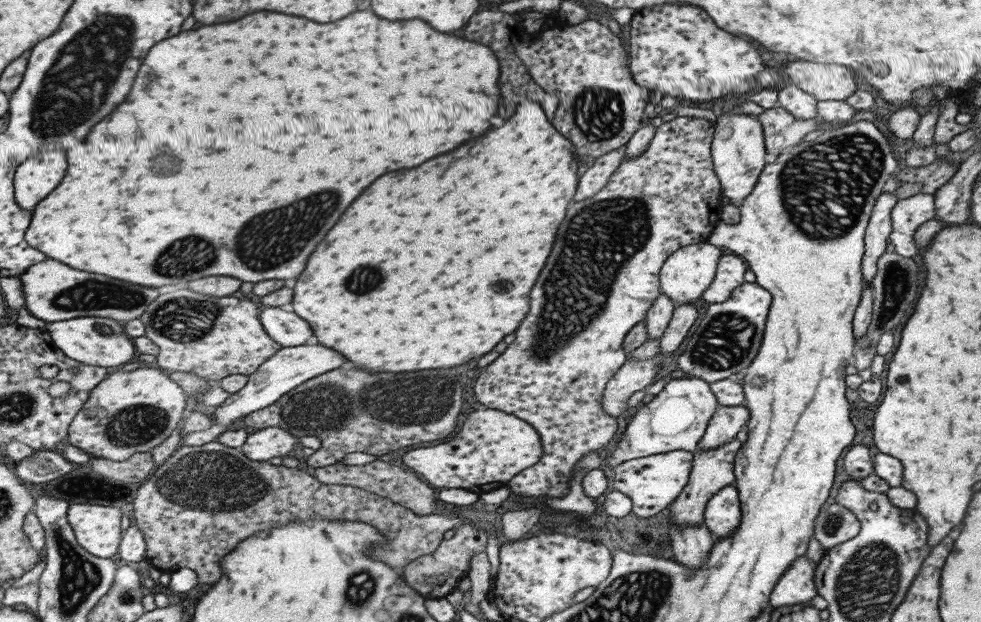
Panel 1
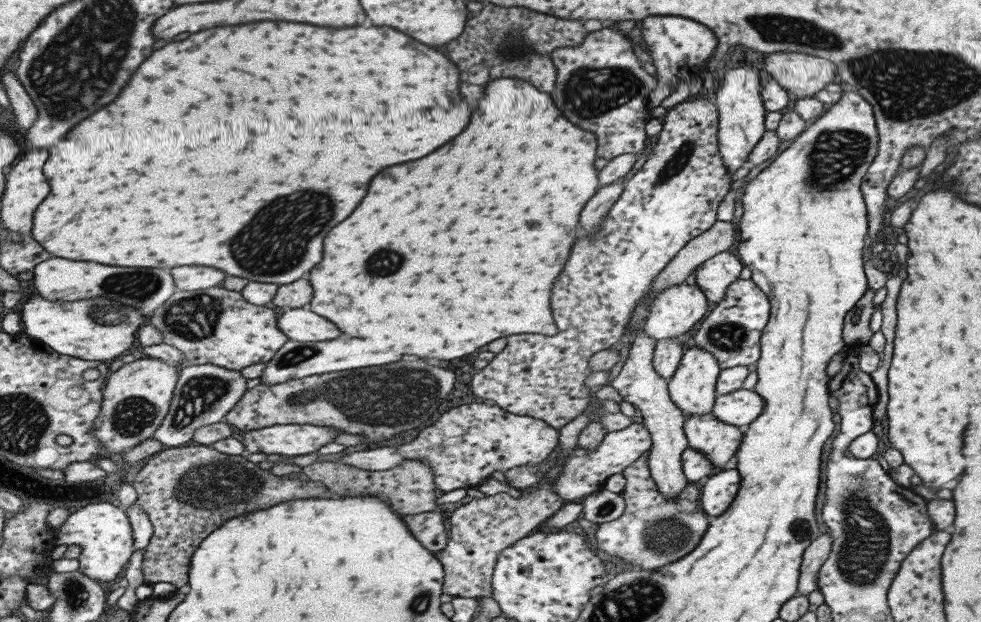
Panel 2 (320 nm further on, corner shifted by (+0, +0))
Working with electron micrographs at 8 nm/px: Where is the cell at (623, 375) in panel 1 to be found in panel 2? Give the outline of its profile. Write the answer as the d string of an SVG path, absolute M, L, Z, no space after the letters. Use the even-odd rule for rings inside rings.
M598 412L579 414L571 422L558 430L559 454L548 468L543 479L535 485L535 489L521 491L517 499L507 493L499 492L483 498L472 498L452 512L449 518L449 539L435 558L443 565L444 580L441 586L443 594L461 598L487 598L492 596L490 580L499 553L520 538L525 538L536 531L548 517L551 517L563 501L551 491L555 478L561 474L565 460L578 446L578 432L589 422L599 421L606 432L623 430L632 422L620 412Z

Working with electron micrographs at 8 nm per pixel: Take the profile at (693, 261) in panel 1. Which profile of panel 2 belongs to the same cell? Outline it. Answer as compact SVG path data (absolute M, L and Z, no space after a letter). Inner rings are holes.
M685 282L668 286L650 302L640 332L653 340L676 338L705 316L707 299L697 285Z

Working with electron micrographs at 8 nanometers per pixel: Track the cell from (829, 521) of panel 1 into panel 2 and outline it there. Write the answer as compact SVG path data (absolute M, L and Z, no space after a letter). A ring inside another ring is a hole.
M830 533L821 534L812 540L803 551L799 567L799 578L796 585L796 594L809 594L817 589L817 573L823 562L826 561L831 550Z

